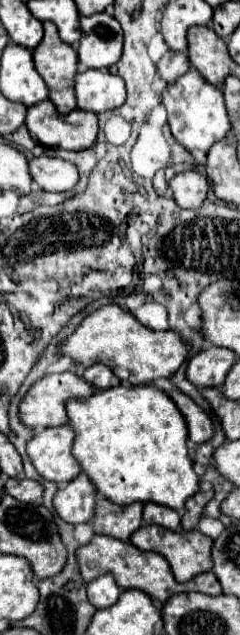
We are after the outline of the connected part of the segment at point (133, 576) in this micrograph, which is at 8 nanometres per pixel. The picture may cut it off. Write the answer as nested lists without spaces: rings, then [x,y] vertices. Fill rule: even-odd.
[[[93,535],[93,539],[87,545],[81,545],[75,555],[77,555],[81,577],[87,583],[97,579],[99,575],[109,573],[109,575],[113,575],[115,583],[123,591],[139,589],[139,591],[147,593],[151,599],[157,599],[161,603],[165,603],[175,593],[189,593],[189,591],[199,591],[199,593],[205,593],[205,595],[221,595],[221,585],[219,585],[217,577],[211,571],[209,573],[201,573],[199,577],[193,577],[187,583],[177,583],[173,579],[169,563],[163,557],[159,557],[159,553],[139,551],[131,543],[125,543],[125,541],[119,541],[119,539],[111,539],[107,535],[105,537],[103,535]]]

